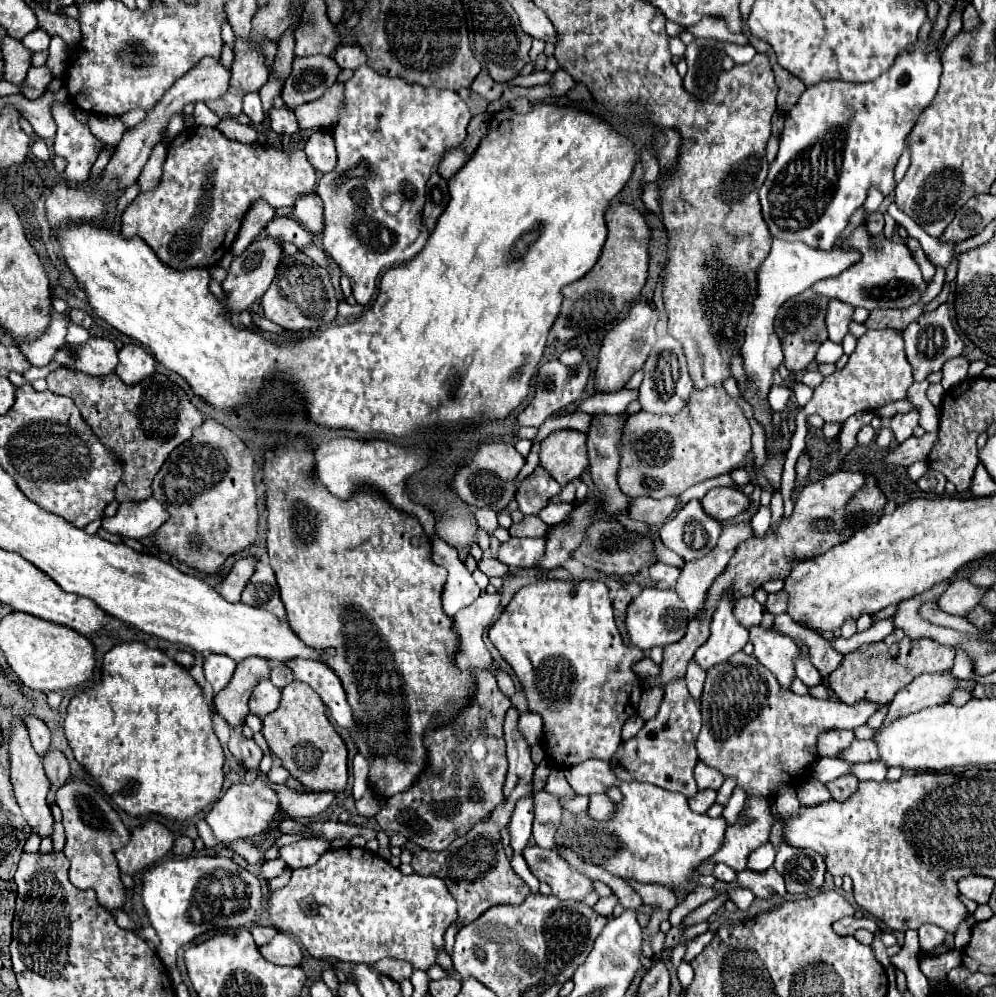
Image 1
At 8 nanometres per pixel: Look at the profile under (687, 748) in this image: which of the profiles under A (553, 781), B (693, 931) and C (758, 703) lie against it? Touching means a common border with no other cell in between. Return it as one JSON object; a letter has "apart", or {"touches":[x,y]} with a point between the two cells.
{"A":"apart","B":"apart","C":{"touches":[699,733]}}

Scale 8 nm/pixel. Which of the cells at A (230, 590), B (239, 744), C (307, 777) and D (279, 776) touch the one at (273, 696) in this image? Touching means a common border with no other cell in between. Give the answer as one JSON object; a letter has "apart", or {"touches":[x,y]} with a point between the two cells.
{"A":"apart","B":"apart","C":{"touches":[278,705]},"D":"apart"}

